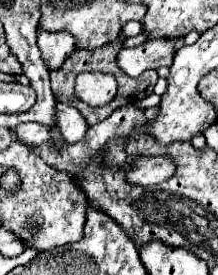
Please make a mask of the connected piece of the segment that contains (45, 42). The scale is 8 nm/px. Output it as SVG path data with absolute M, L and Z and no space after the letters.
M38 29L38 47L42 51L42 61L48 69L58 69L66 57L74 51L74 37L68 31L52 33Z

